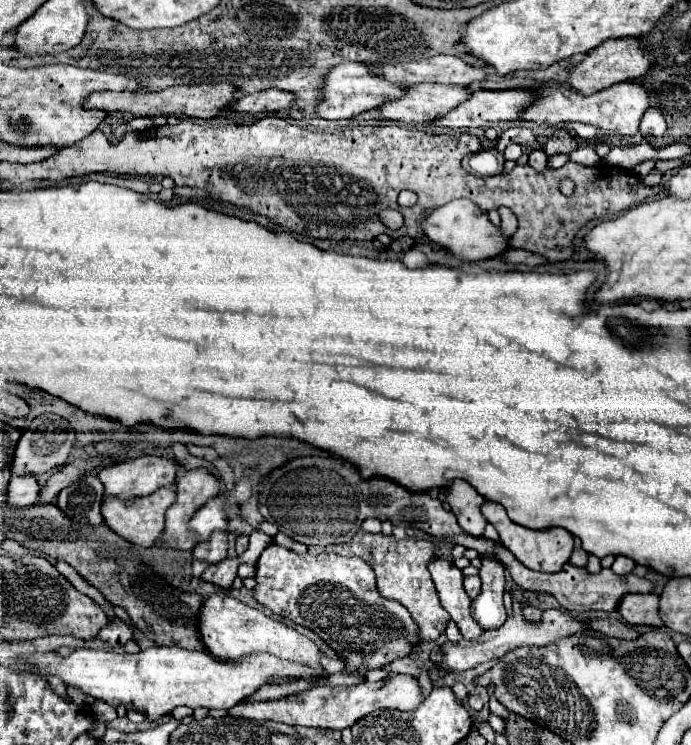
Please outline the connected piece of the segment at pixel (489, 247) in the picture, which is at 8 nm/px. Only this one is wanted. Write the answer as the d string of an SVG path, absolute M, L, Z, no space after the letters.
M454 199L442 207L432 209L428 215L422 215L420 229L432 243L444 247L446 251L450 251L454 257L462 261L492 259L500 255L504 249L508 249L508 239L502 235L502 231L494 227L488 221L488 215L468 199Z

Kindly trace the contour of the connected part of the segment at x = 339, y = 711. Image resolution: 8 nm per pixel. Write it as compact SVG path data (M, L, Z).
M390 673L390 677L376 681L376 683L358 683L350 687L312 687L298 695L288 695L278 701L260 701L260 703L238 703L228 713L232 717L248 717L248 719L270 719L288 725L306 725L306 727L320 727L320 729L344 729L352 727L354 721L362 719L370 711L376 709L400 709L400 711L414 711L422 705L424 695L420 695L418 679L412 675Z

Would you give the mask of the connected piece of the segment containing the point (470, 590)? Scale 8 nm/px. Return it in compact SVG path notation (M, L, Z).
M464 577L464 589L470 599L476 599L480 593L480 577Z

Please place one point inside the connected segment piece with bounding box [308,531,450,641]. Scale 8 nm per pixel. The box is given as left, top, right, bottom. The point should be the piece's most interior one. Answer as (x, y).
(401, 567)

